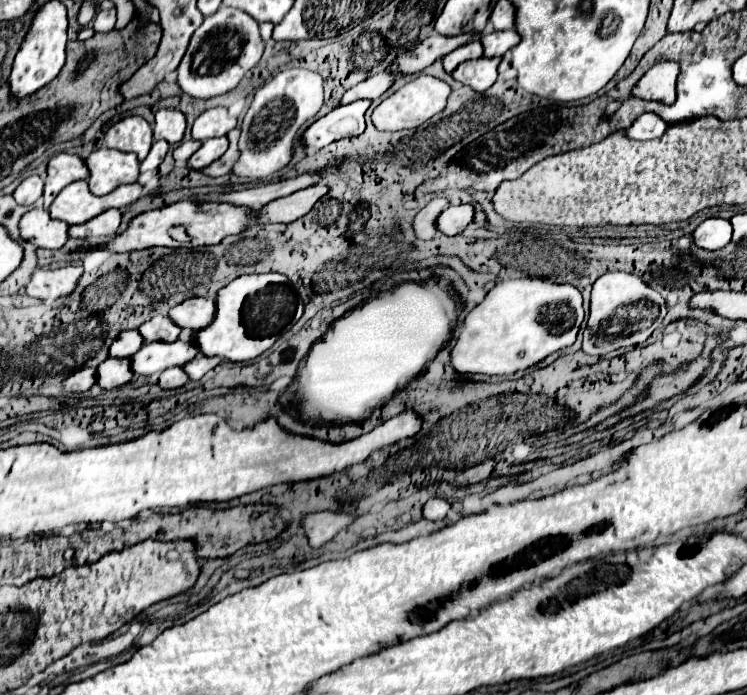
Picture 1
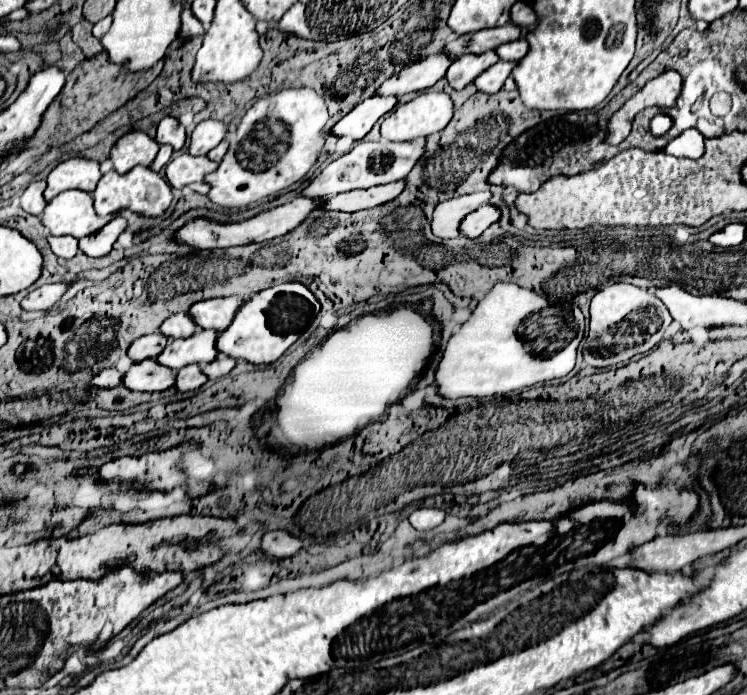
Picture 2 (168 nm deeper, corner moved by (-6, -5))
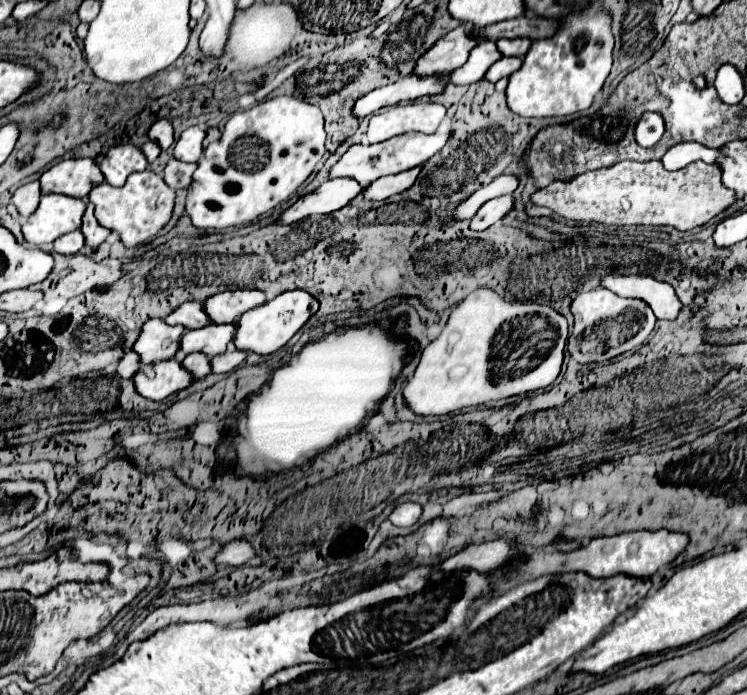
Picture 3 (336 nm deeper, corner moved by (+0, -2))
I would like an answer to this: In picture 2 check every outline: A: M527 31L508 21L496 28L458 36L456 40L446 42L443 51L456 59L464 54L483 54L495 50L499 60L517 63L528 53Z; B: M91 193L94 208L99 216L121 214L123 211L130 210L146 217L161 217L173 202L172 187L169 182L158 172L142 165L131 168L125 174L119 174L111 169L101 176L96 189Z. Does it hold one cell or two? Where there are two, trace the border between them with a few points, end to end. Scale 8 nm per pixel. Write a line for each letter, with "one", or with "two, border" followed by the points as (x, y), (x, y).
A: two, border (524, 37), (521, 36), (504, 42), (495, 51)
B: one

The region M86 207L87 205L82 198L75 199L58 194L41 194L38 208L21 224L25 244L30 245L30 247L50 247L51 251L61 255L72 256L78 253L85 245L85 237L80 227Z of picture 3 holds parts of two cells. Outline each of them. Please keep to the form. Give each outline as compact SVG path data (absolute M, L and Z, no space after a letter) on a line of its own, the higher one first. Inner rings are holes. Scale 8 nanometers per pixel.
M41 194L38 208L30 217L24 219L21 224L21 232L25 239L25 244L30 247L48 248L51 244L64 236L64 233L75 232L82 226L84 210L87 205L84 200L75 199L58 194Z
M78 228L75 232L64 233L64 236L55 239L53 244L50 245L50 249L61 255L72 256L75 253L78 253L84 245L84 234L82 234L80 228Z

